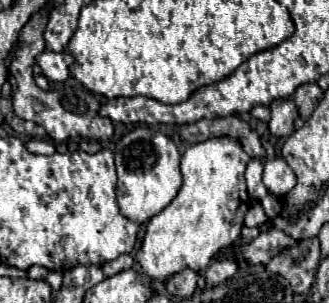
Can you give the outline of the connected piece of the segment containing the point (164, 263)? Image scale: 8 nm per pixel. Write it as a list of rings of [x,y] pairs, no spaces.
[[[209,139],[187,147],[181,157],[183,185],[177,197],[147,223],[137,251],[137,261],[145,275],[155,281],[167,281],[185,267],[199,273],[221,249],[239,239],[243,217],[249,209],[243,177],[249,159],[237,139]]]

